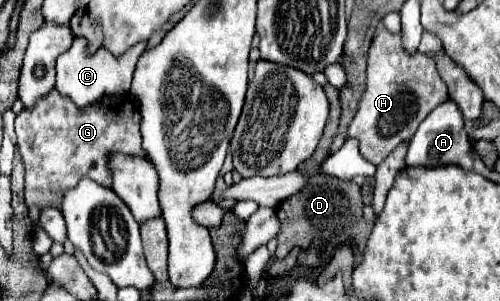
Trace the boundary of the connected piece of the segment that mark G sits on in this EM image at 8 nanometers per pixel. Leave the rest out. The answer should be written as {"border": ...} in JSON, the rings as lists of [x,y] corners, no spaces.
{"border":[[[52,89],[48,97],[38,99],[36,107],[22,109],[16,115],[16,135],[26,169],[26,205],[36,205],[40,209],[46,205],[60,207],[64,191],[76,187],[82,177],[90,177],[96,183],[110,187],[110,171],[106,167],[108,153],[118,151],[124,155],[144,157],[138,123],[140,111],[130,99],[76,107],[56,89]]]}

